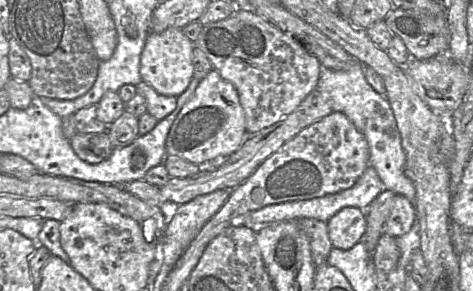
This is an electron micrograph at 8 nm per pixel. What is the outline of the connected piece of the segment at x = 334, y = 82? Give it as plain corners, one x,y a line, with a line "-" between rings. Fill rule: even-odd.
355,61
352,66
344,70
332,70
321,66
317,90
329,95
333,112
346,115
365,137
370,154
369,166
377,172
384,189
406,197
415,207
415,187
404,173
405,153
389,102
367,83
361,62

